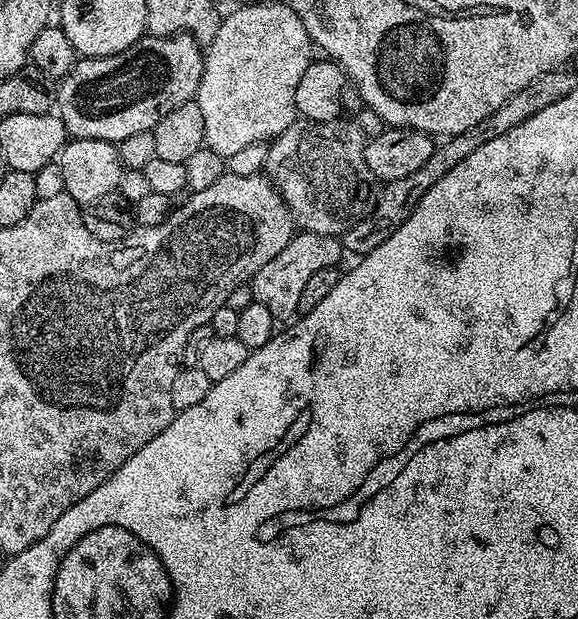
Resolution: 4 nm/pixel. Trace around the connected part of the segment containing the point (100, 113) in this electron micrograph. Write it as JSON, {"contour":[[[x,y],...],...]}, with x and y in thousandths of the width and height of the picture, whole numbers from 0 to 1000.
{"contour":[[[296,53],[291,60],[251,57],[218,82],[204,82],[204,89],[182,92],[138,92],[131,105],[112,124],[102,126],[95,145],[95,174],[107,192],[111,207],[126,223],[176,225],[204,231],[225,218],[239,218],[239,212],[263,212],[263,207],[301,179],[301,173],[315,173],[315,166],[337,158],[349,115],[353,113],[353,86],[348,68],[325,53]]]}

